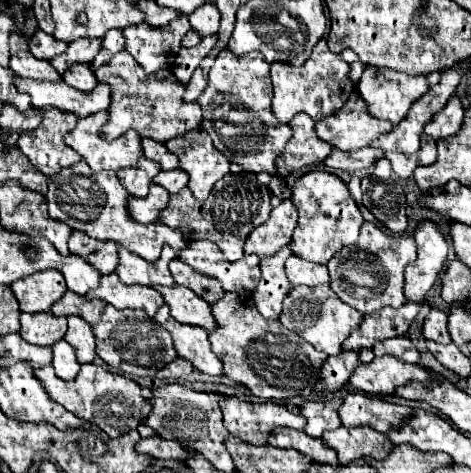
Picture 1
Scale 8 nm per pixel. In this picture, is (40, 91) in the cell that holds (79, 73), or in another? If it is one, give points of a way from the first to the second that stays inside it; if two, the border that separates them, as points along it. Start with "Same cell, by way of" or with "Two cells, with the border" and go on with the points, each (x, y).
Two cells, with the border (62, 81), (64, 81), (68, 86), (71, 86), (72, 88), (79, 90), (80, 92), (93, 92), (94, 88), (96, 88), (97, 86), (97, 83)

